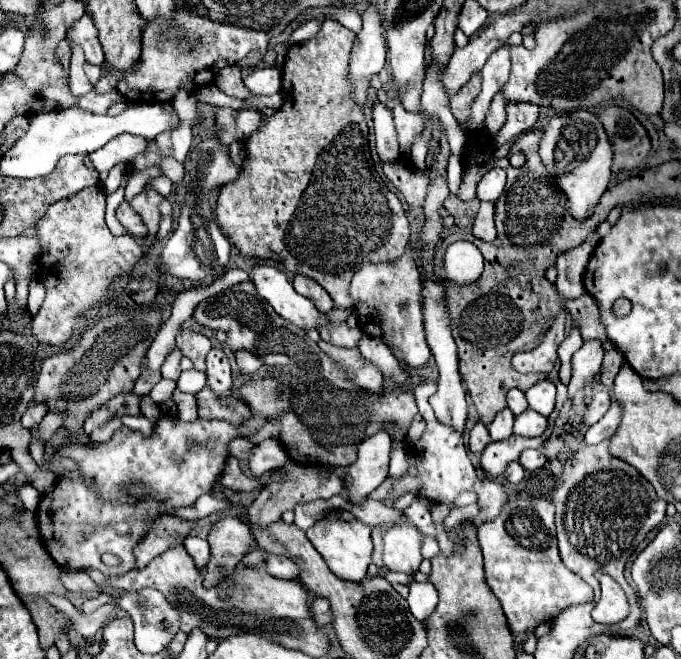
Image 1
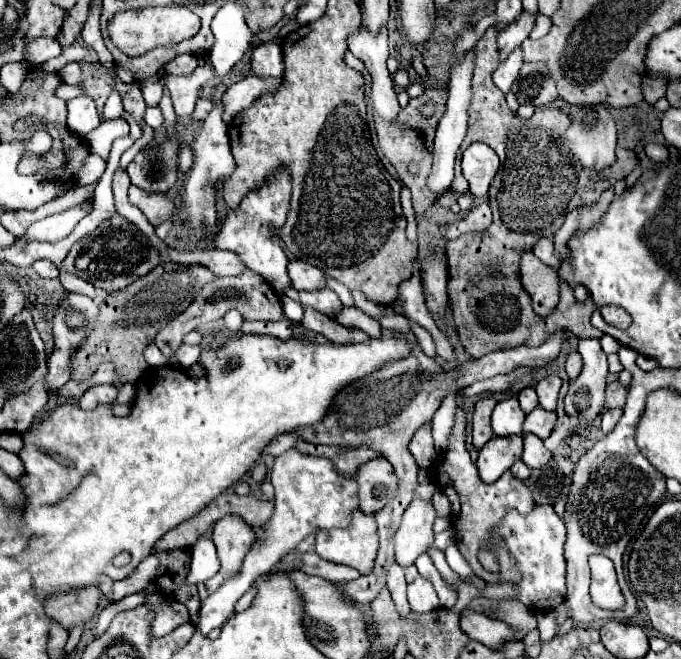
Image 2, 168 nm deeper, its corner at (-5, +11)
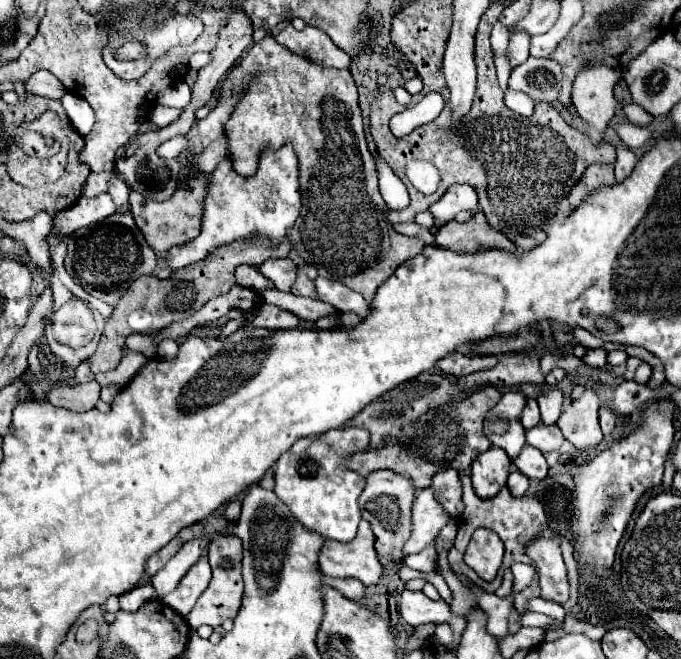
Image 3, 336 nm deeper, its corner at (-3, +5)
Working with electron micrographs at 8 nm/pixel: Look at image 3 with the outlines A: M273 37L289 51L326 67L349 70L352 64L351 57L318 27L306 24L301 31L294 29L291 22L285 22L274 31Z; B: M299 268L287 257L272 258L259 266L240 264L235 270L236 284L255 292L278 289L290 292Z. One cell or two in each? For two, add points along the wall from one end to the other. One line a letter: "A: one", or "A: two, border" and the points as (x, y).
A: one
B: two, border (255, 267), (273, 283), (275, 288)

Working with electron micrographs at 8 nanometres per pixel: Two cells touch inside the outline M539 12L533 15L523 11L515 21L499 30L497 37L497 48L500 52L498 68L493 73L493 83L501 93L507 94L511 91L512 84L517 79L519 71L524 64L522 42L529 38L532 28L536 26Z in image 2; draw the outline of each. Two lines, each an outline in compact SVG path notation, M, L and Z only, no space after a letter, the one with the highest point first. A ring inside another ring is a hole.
M523 11L519 17L516 17L515 21L506 25L504 29L499 30L497 37L497 48L499 48L500 52L499 63L504 63L508 55L529 38L529 33L536 26L538 16L539 12L533 15L532 13L528 13L528 11Z
M517 46L516 50L504 60L504 63L499 63L493 73L493 83L501 93L507 94L511 91L512 84L517 79L524 62L521 46Z

